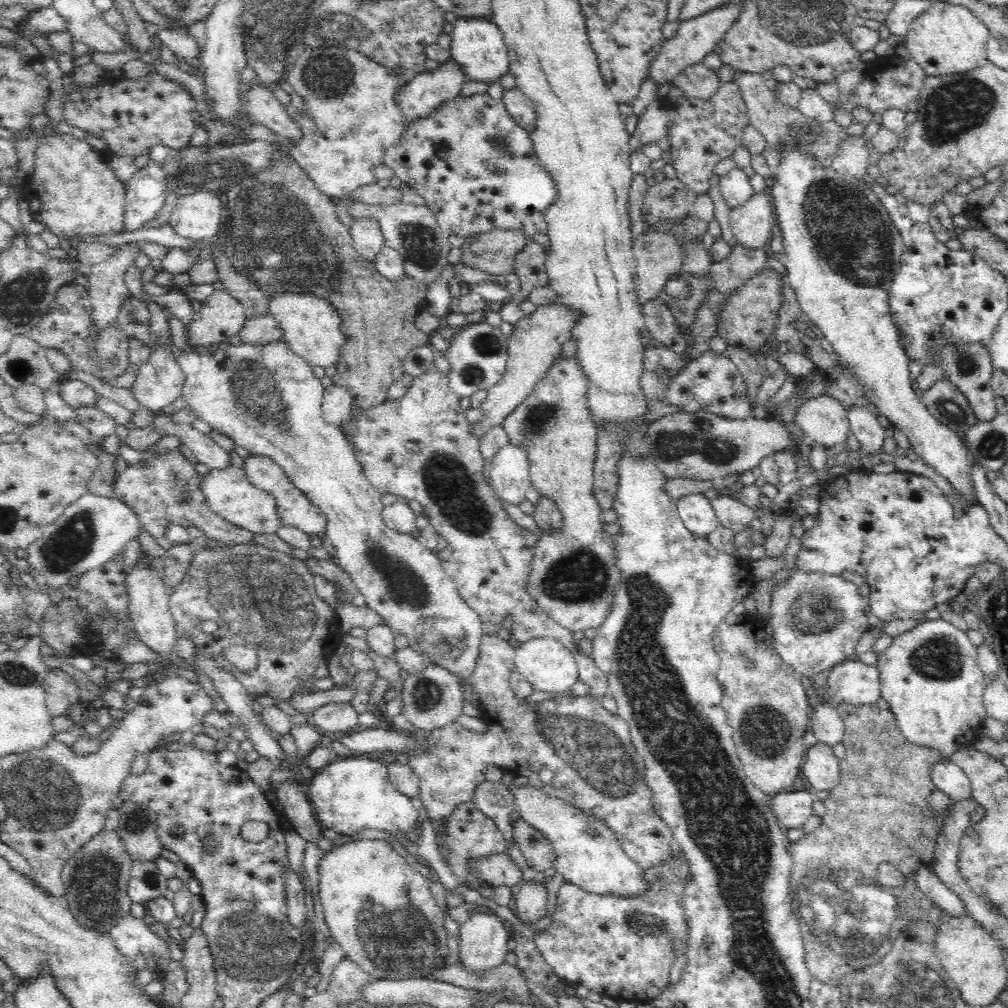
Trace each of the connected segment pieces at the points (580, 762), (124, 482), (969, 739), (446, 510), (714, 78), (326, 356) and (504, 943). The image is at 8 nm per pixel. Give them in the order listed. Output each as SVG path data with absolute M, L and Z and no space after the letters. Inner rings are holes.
M496 633L484 635L481 638L480 656L476 661L476 674L466 682L479 695L478 717L485 723L487 730L484 732L461 729L457 723L451 724L443 730L434 729L422 737L427 737L427 744L431 746L425 753L416 751L408 756L407 764L410 765L416 776L420 777L419 799L436 832L436 842L442 860L448 864L451 848L445 843L446 819L462 803L474 801L476 787L485 781L484 770L489 765L497 765L507 775L522 775L529 780L529 785L546 791L548 795L562 799L566 803L582 810L589 817L596 817L606 823L606 827L614 831L614 835L624 852L634 859L638 866L645 870L666 864L674 850L674 837L668 825L660 820L652 807L650 789L642 782L644 765L642 757L636 753L632 744L628 723L620 715L610 713L590 695L575 697L574 695L560 694L558 698L550 701L526 702L513 691L510 676L515 670L515 648L507 640L498 638ZM542 768L553 769L555 777L549 784L542 783L538 772Z
M179 450L148 460L142 468L130 466L124 474L119 474L115 482L117 497L134 511L141 527L154 539L165 536L165 525L169 521L183 521L200 529L208 538L229 544L253 543L253 534L240 526L226 521L216 514L208 504L200 488L202 471L191 464Z
M939 618L917 622L913 629L893 637L891 645L877 653L875 667L879 671L881 697L895 714L901 734L912 744L939 750L945 760L949 760L956 750L973 746L976 734L982 731L981 723L987 716L983 696L988 681L979 668L977 648L966 631Z
M434 366L428 368L426 372L413 377L413 384L403 398L387 399L377 406L369 407L360 415L352 415L340 428L373 487L382 493L389 492L416 500L423 506L422 512L428 523L447 541L446 547L437 554L443 569L456 583L464 602L480 615L483 622L494 622L498 626L506 620L506 616L510 616L513 622L510 632L519 643L531 638L552 637L559 640L574 656L582 653L574 641L574 632L544 612L527 590L531 562L540 538L510 520L495 490L484 478L482 471L486 461L480 454L481 438L474 435L465 410L460 406L460 398L450 390L447 374L436 371Z
M703 63L686 66L672 84L679 86L688 96L712 98L720 86L718 70L712 70Z
M276 292L270 295L269 314L278 321L283 330L283 340L311 366L324 369L337 364L340 346L344 344L341 331L341 316L325 298L318 298L309 292Z
M478 912L460 926L459 960L470 970L500 966L509 954L508 932L494 914Z

